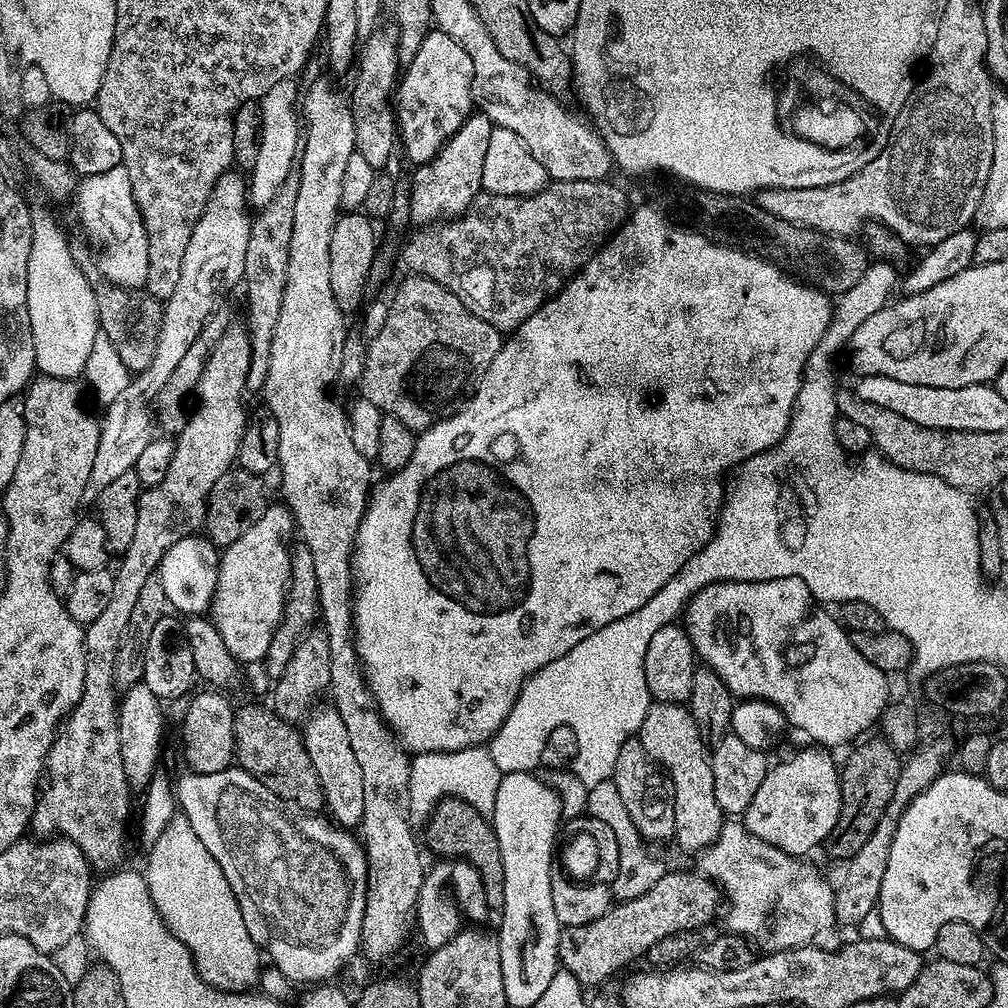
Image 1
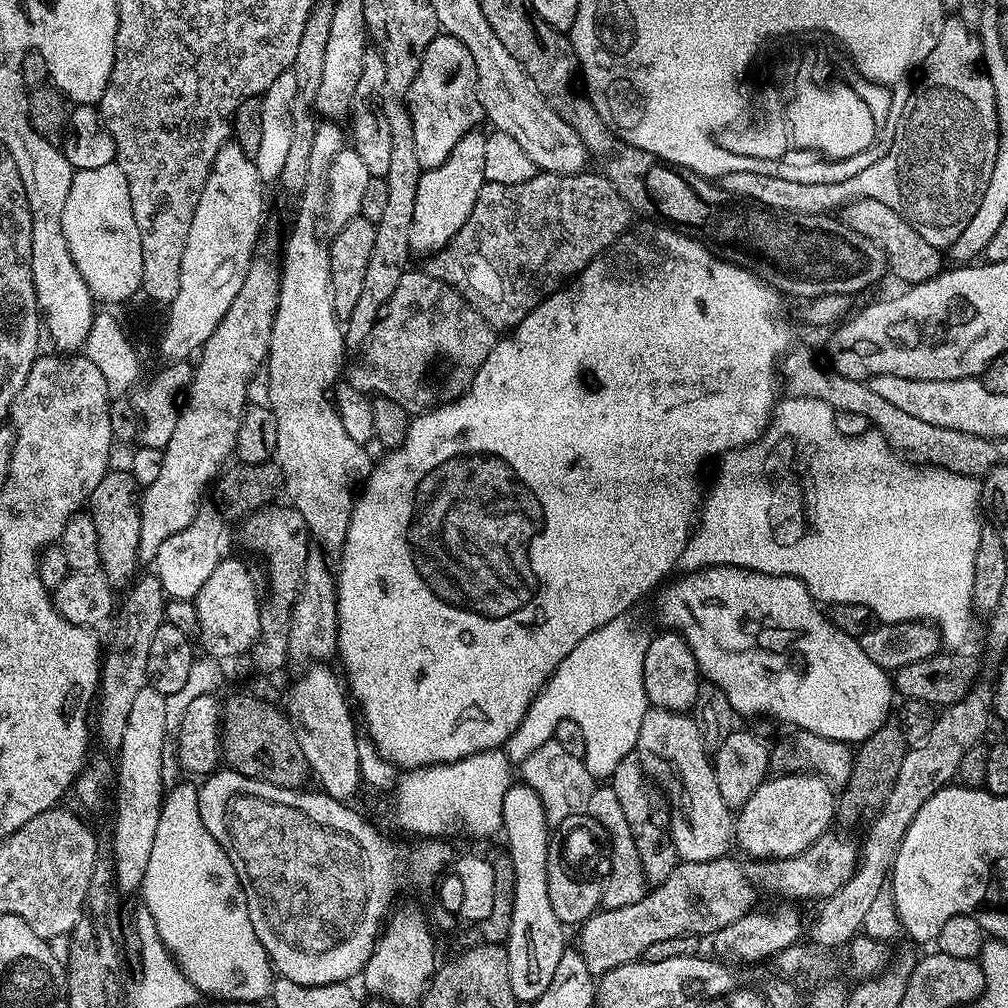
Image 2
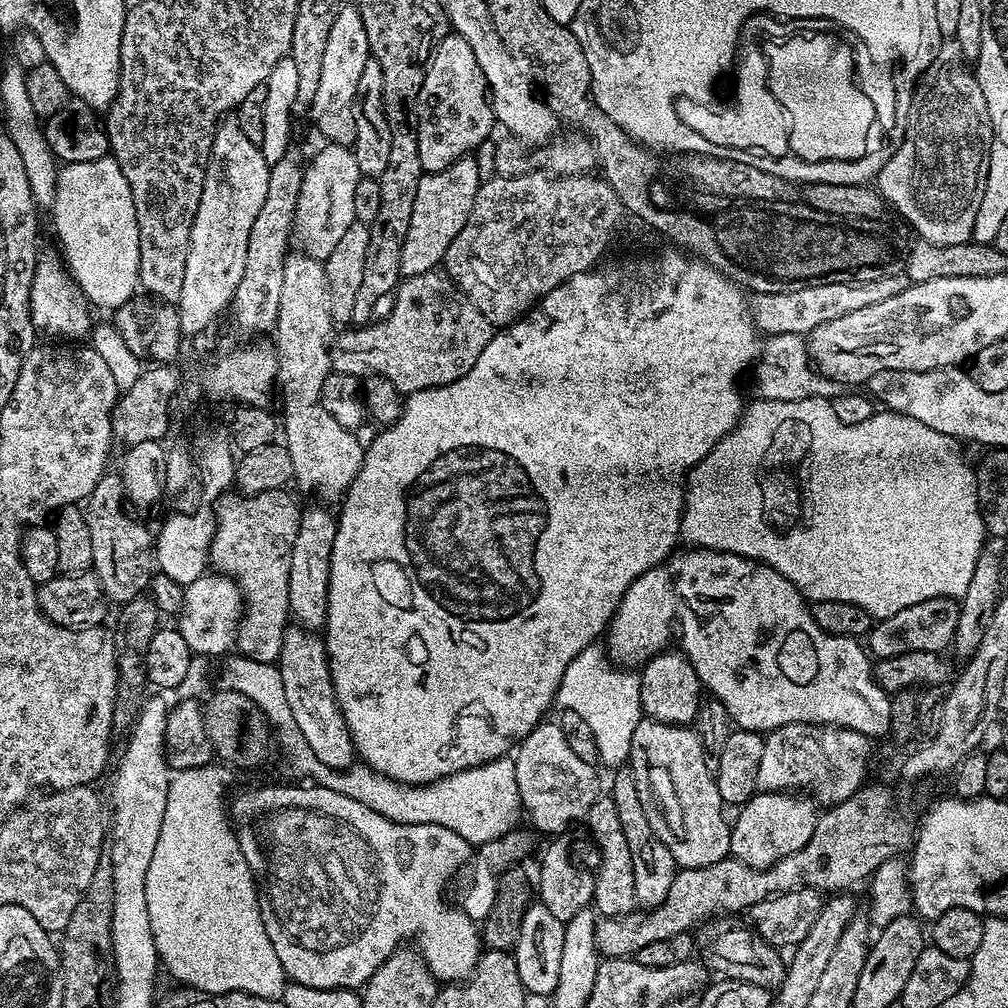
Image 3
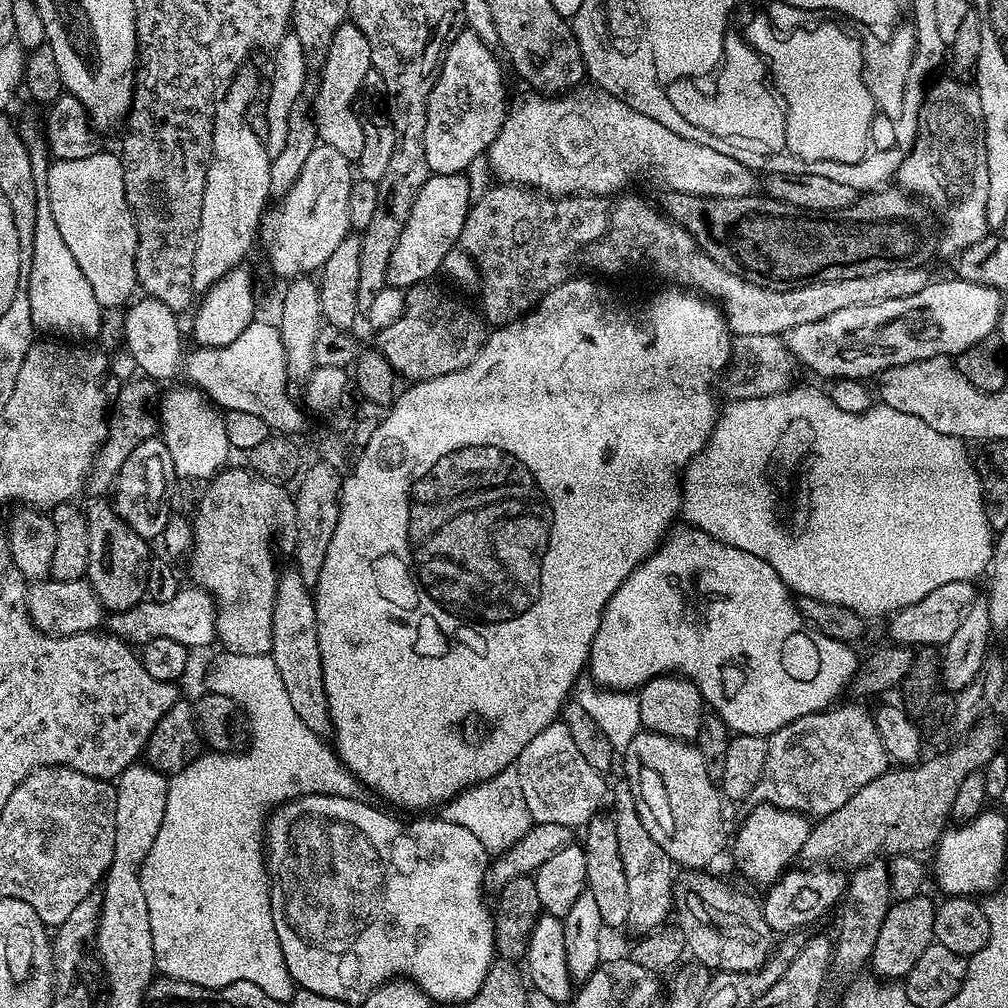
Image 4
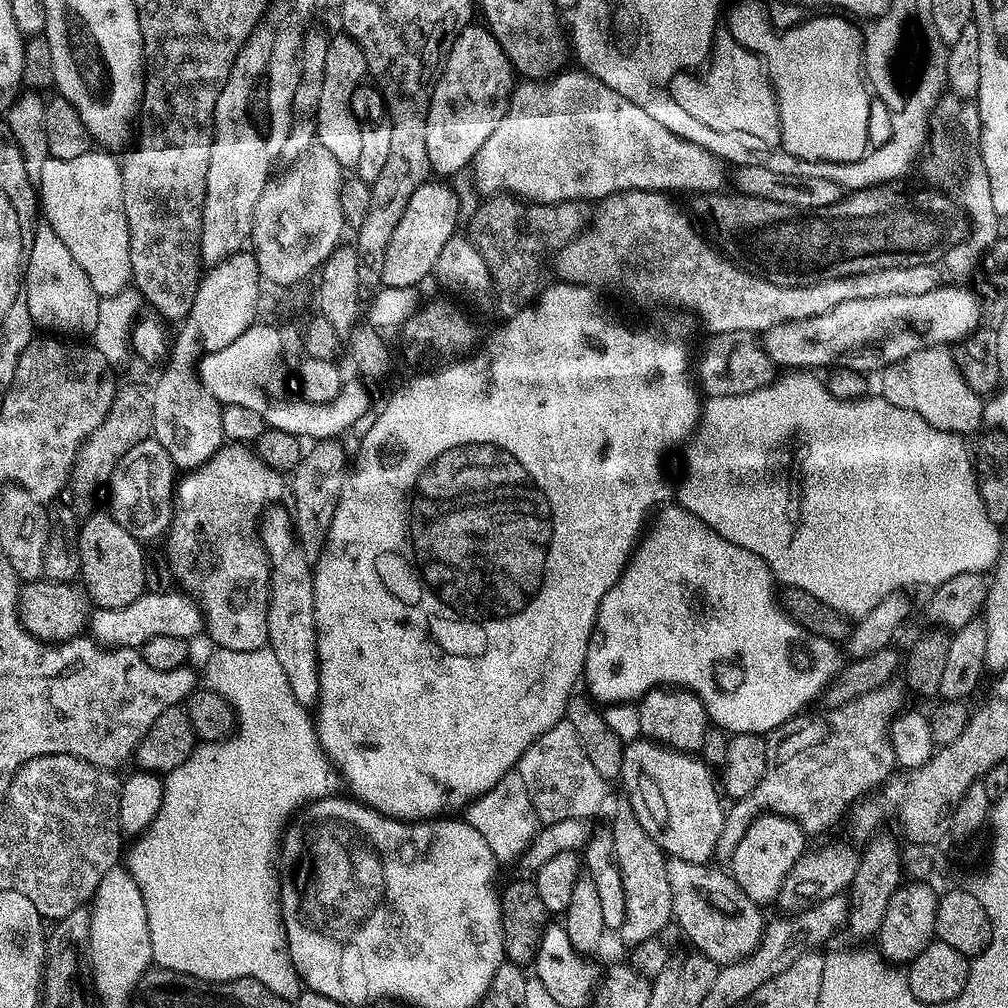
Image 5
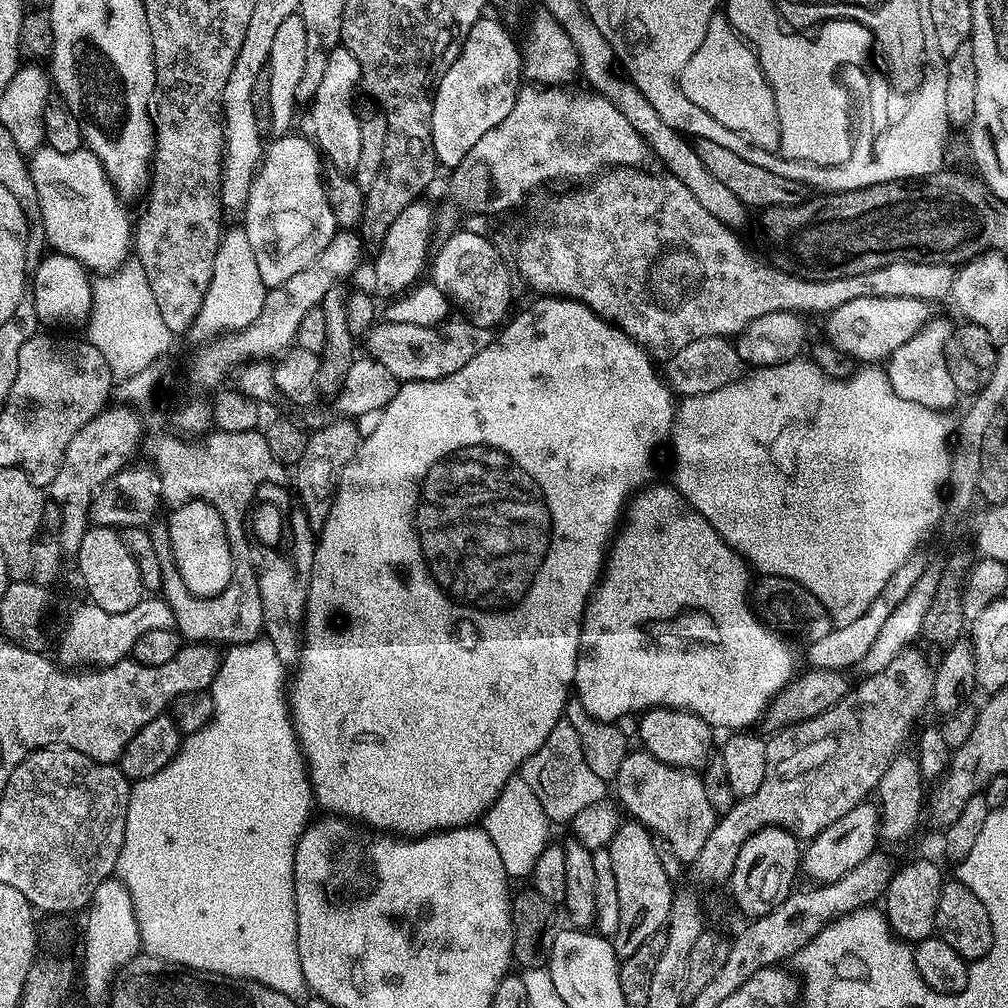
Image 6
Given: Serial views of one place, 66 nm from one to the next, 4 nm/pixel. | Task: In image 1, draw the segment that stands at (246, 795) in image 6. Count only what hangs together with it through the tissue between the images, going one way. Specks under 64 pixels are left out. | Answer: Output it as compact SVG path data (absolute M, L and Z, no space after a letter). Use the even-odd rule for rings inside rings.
M183 814L175 815L147 856L146 877L150 898L154 898L154 906L174 934L174 938L178 938L178 942L182 942L192 951L200 977L210 986L223 992L252 992L260 982L261 949L256 947L254 938L250 938L246 922L242 922L242 910L238 906L238 898L230 882L226 880L226 874L222 872L218 862L214 862L210 850L202 846L198 834L194 834L194 826L190 826Z

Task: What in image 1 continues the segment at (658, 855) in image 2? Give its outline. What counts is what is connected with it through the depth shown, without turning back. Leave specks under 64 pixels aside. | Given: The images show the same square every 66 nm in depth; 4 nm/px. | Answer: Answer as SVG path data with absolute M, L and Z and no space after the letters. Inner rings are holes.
M639 739L626 741L622 750L618 750L618 762L614 762L611 780L614 786L618 786L618 794L626 805L626 814L630 814L630 822L638 826L638 834L642 834L644 840L671 841L675 837L674 792L670 792L672 780L652 761L650 754L646 754Z

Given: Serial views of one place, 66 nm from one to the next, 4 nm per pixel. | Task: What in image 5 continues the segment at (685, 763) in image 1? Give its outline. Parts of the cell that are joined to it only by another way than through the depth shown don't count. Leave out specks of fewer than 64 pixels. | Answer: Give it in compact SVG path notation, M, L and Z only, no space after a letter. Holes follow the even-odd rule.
M641 738L625 743L619 783L624 784L630 810L636 815L638 822L642 822L642 830L646 830L650 838L654 838L654 842L665 854L682 858L686 862L707 864L713 859L718 834L722 832L726 815L725 805L720 805L722 796L718 791L717 781L715 784L712 776L713 769L709 768L703 759Z

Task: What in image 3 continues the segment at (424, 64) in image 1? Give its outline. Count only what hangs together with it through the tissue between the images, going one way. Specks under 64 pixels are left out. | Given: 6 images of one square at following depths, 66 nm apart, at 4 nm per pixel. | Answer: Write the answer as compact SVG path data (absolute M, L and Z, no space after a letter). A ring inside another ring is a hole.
M449 34L436 41L424 70L420 92L416 95L414 116L418 158L425 173L446 170L463 156L475 153L475 148L491 134L492 128L497 127L492 102L488 98L488 83L466 38Z

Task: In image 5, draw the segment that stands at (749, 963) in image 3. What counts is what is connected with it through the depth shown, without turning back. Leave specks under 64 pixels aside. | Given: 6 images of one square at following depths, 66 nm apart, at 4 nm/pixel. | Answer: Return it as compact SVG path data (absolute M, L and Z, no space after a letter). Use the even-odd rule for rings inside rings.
M668 856L666 879L670 881L672 915L688 935L691 947L702 952L718 965L742 960L756 948L763 936L766 919L761 905L746 898L731 871L712 868L711 863L686 862L682 858Z

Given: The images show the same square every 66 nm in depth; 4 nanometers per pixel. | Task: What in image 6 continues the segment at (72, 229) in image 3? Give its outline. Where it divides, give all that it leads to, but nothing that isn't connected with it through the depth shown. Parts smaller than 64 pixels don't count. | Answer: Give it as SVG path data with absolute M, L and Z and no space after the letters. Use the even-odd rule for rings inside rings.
M45 146L32 154L30 171L34 190L38 194L39 221L44 226L47 247L76 259L89 273L113 274L119 271L129 259L134 228L130 223L130 216L128 220L127 210L124 209L125 201L112 185L100 159L85 147L74 154L58 154L58 150Z

